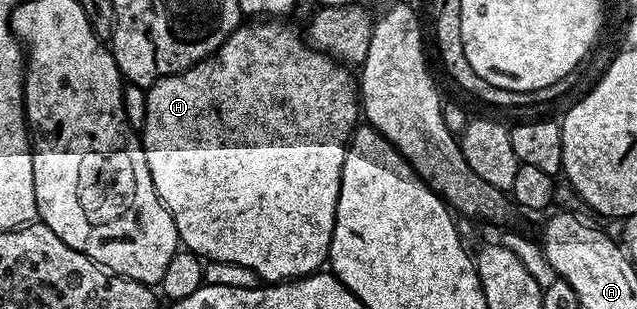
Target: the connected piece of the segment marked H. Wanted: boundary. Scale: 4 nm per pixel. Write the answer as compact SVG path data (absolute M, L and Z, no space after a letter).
M248 21L236 28L228 40L213 55L198 61L178 75L168 75L147 88L146 121L142 128L142 142L154 189L164 202L180 234L181 244L195 255L208 261L226 261L254 269L265 284L283 283L289 279L302 279L314 275L320 266L328 263L328 250L332 244L332 230L336 224L336 206L342 181L342 165L348 152L352 132L358 126L362 104L358 98L358 83L347 66L337 63L323 51L317 51L303 38L292 43L292 35L284 31L280 21Z

